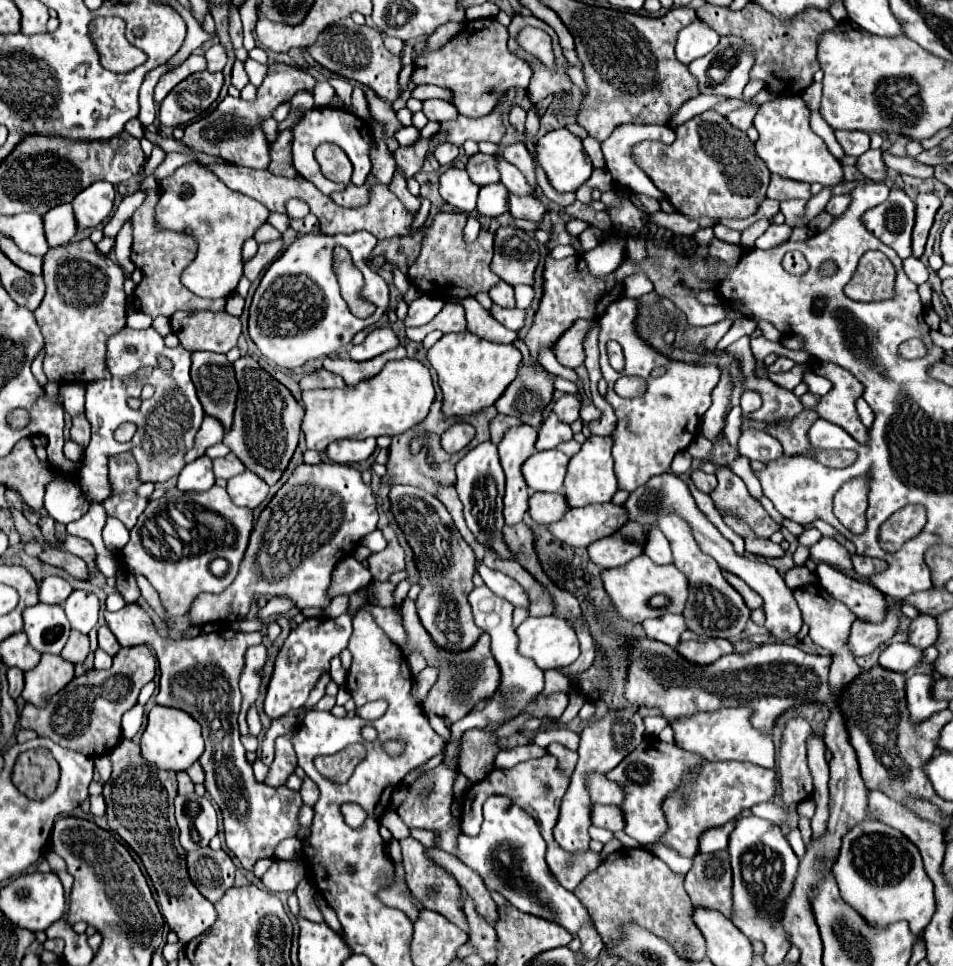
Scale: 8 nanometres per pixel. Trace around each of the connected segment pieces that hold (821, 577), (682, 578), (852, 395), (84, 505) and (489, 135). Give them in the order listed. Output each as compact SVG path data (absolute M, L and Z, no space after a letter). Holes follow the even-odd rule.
M817 564L815 574L819 584L833 598L843 602L853 614L857 614L857 618L865 618L867 622L881 622L885 616L885 596L869 582L855 580L829 564Z
M637 556L631 562L617 566L617 568L609 568L601 572L603 578L603 586L607 590L607 594L611 596L613 604L617 606L617 612L631 622L643 622L647 618L659 618L665 612L671 614L683 614L683 608L687 604L687 596L689 596L689 580L683 572L679 572L673 564L667 566L659 566L655 562L651 562L649 556ZM655 594L663 594L671 600L671 604L667 608L653 608L649 604L649 600Z
M821 362L815 366L817 366L815 368L817 374L833 380L833 390L825 394L815 406L819 418L841 426L857 442L867 442L867 428L857 418L857 410L855 410L855 400L863 394L861 382L857 382L853 374L849 374L841 366L833 366L831 362Z
M57 478L47 486L45 510L55 522L69 524L89 510L89 502L77 484L71 484L69 478Z
M495 108L481 118L457 116L455 120L441 122L439 134L445 136L445 142L455 146L463 146L465 140L475 140L475 142L489 140L493 144L499 144L505 134L505 126L503 126L503 116L499 108Z

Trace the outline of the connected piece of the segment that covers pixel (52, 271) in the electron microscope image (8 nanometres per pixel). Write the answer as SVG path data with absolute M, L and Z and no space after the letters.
M85 238L49 248L43 256L43 278L47 294L35 310L35 320L45 338L43 370L49 382L66 384L109 378L103 358L105 342L125 326L123 270Z

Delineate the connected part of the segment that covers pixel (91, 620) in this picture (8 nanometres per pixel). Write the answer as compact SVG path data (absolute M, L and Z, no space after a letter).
M75 590L67 600L65 600L65 614L71 622L71 628L89 634L91 628L95 628L97 618L99 618L99 598L91 592L85 590Z

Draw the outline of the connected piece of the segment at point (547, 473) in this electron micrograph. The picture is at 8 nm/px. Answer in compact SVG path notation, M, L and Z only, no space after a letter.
M557 448L535 452L523 464L523 476L527 486L533 492L561 492L569 460L571 458Z

